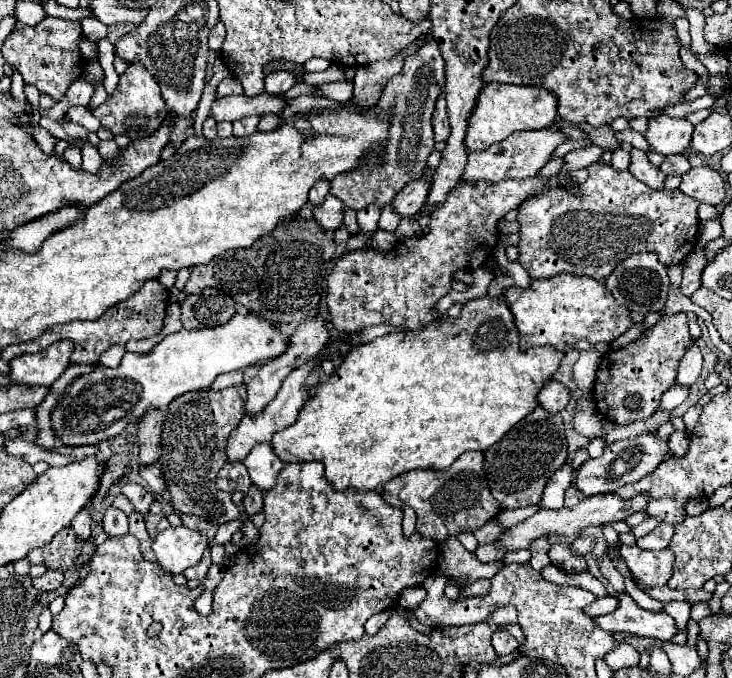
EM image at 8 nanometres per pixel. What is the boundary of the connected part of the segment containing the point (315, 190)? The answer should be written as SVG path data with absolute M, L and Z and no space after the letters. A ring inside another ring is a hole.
M325 178L317 180L313 184L313 188L309 190L309 202L311 204L321 204L325 200L325 196L329 194L329 190L331 190L331 182L329 180L325 180Z

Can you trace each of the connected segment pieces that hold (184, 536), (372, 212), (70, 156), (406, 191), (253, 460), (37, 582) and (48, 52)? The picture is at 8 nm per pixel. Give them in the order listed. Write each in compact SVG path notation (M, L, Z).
M185 526L159 532L153 540L153 552L157 564L169 574L183 574L187 568L197 566L205 548L207 538L203 538L197 530L189 530Z
M365 206L363 210L357 212L357 222L359 222L359 230L367 236L371 236L373 232L377 232L377 222L379 222L379 214L381 208L379 206Z
M69 146L63 154L63 158L73 166L73 168L81 168L81 148L79 146Z
M425 168L423 176L419 180L413 180L411 184L407 184L393 200L395 212L399 212L403 218L409 218L415 212L419 212L423 208L423 204L427 202L427 192L431 190L433 174L435 174L433 168Z
M257 444L249 456L243 460L243 464L249 470L251 482L253 486L257 486L261 492L267 492L271 488L275 488L277 484L277 476L283 468L283 462L277 460L277 456L271 450L271 444Z
M47 570L45 576L33 578L33 586L35 586L37 590L43 590L43 592L53 592L53 590L57 590L59 586L63 586L63 580L65 580L63 572Z
M47 16L43 22L39 22L35 26L27 26L23 22L17 22L15 24L15 30L3 42L1 52L3 52L3 58L23 74L23 80L25 82L37 86L41 92L51 94L55 100L61 100L65 96L67 88L81 76L83 66L85 66L85 60L79 56L79 50L77 50L77 40L81 36L83 36L81 24L79 22L71 22L71 20L61 20L61 18Z

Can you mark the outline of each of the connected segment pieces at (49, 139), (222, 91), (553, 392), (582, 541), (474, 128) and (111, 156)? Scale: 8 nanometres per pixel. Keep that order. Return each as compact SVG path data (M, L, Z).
M33 126L33 132L35 132L35 140L43 148L43 152L47 152L49 156L57 156L55 154L55 142L57 142L57 138L49 130L39 128L39 126Z
M231 74L217 86L217 96L219 96L219 98L238 94L243 94L243 87L239 80Z
M549 380L537 394L537 402L541 408L545 408L547 412L561 412L567 402L569 402L569 388L565 388L563 384Z
M577 536L573 542L571 542L571 550L577 554L577 556L585 556L587 552L591 552L595 546L595 538L593 536Z
M497 82L485 84L483 92L479 92L479 104L475 104L475 112L471 112L471 120L467 124L465 144L469 150L487 150L491 144L505 140L509 134L517 130L541 130L555 122L557 100L549 90L537 86L503 86Z
M105 140L99 144L99 154L105 162L115 162L119 158L119 146L115 144L115 140Z

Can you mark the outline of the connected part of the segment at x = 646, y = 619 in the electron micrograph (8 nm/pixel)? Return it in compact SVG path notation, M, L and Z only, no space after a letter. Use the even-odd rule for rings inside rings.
M619 594L621 606L605 616L597 618L597 626L603 630L625 630L635 636L647 636L657 640L671 640L677 634L675 620L665 612L651 612L641 606L627 594Z

